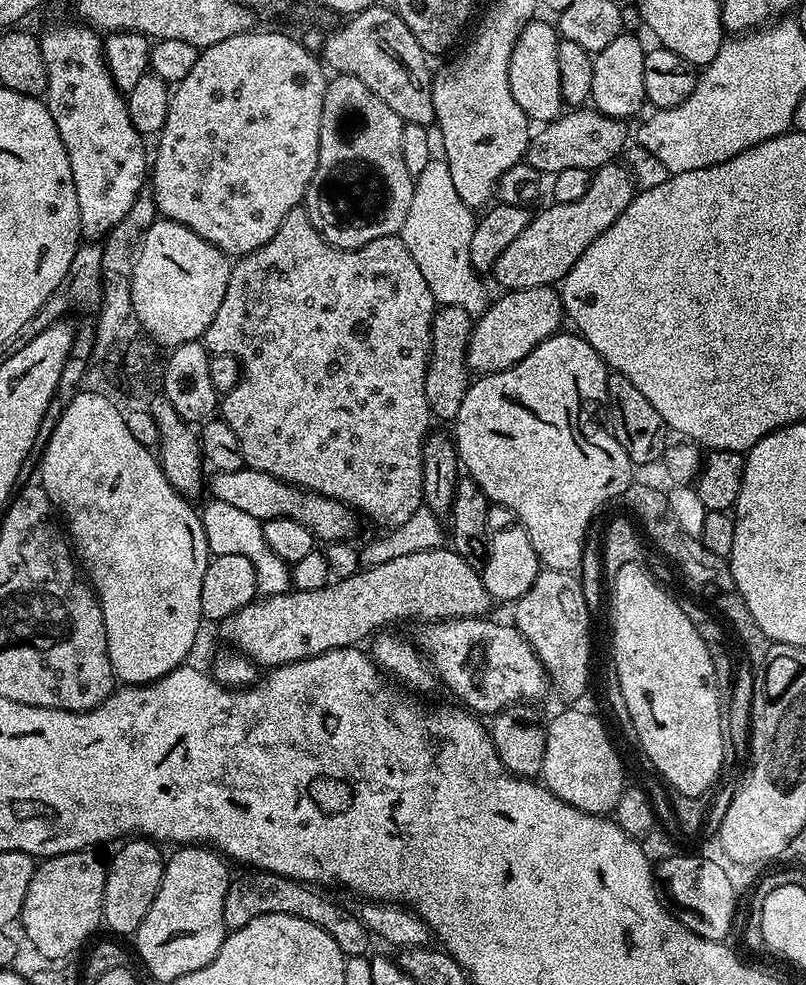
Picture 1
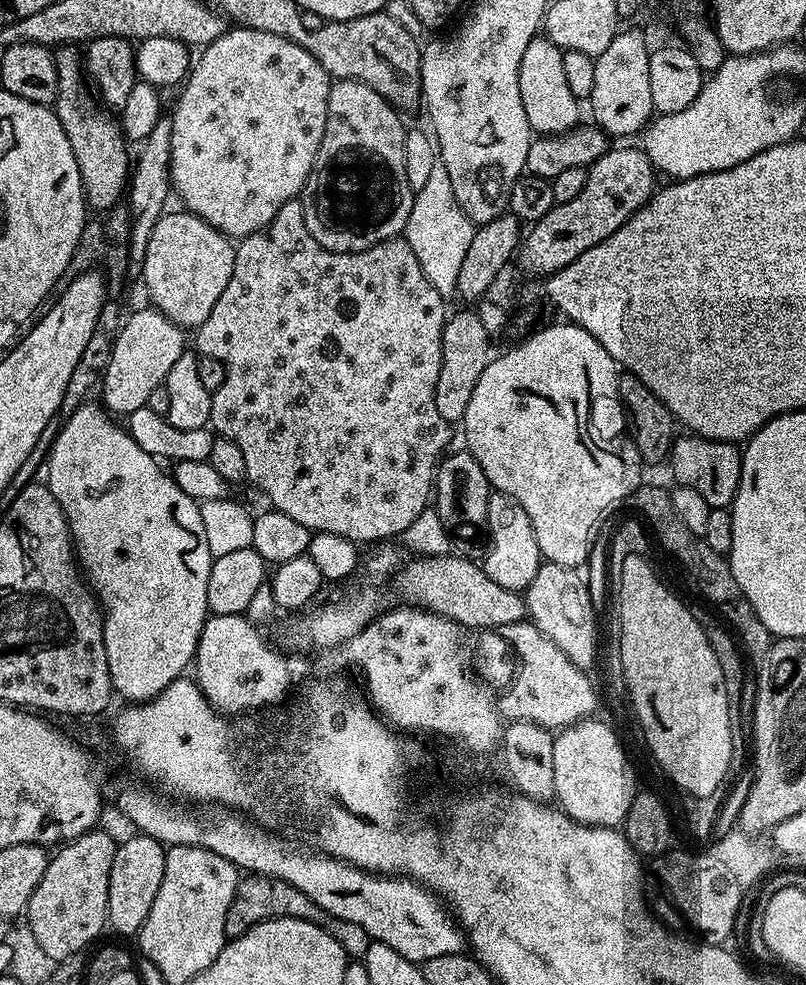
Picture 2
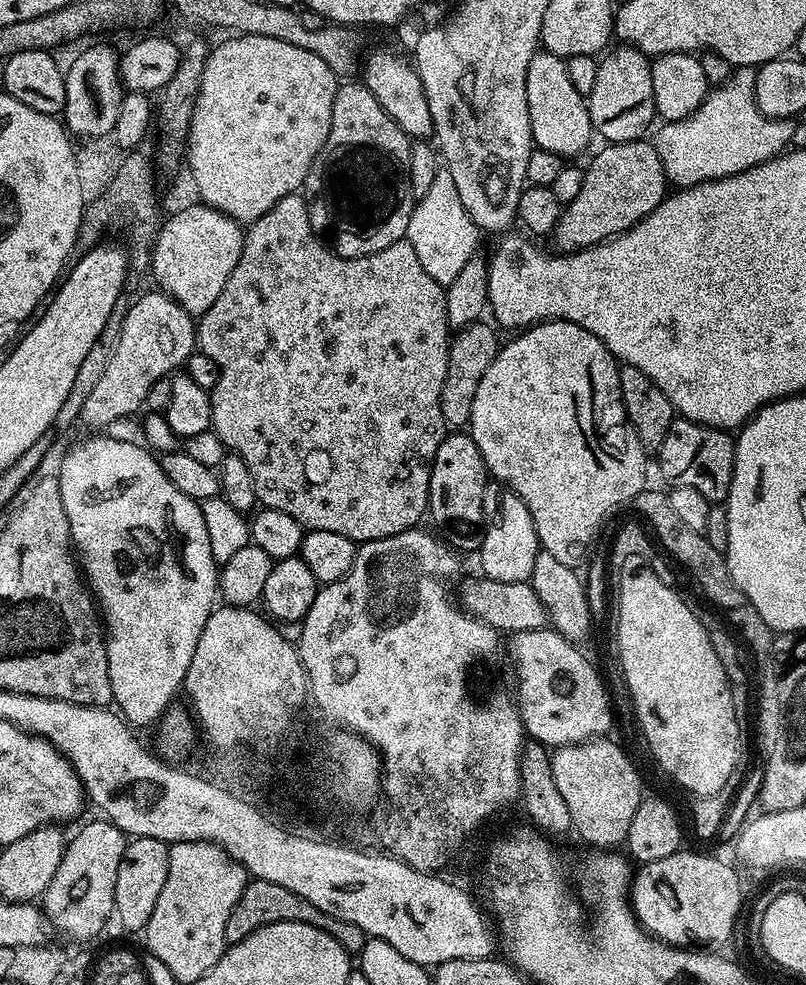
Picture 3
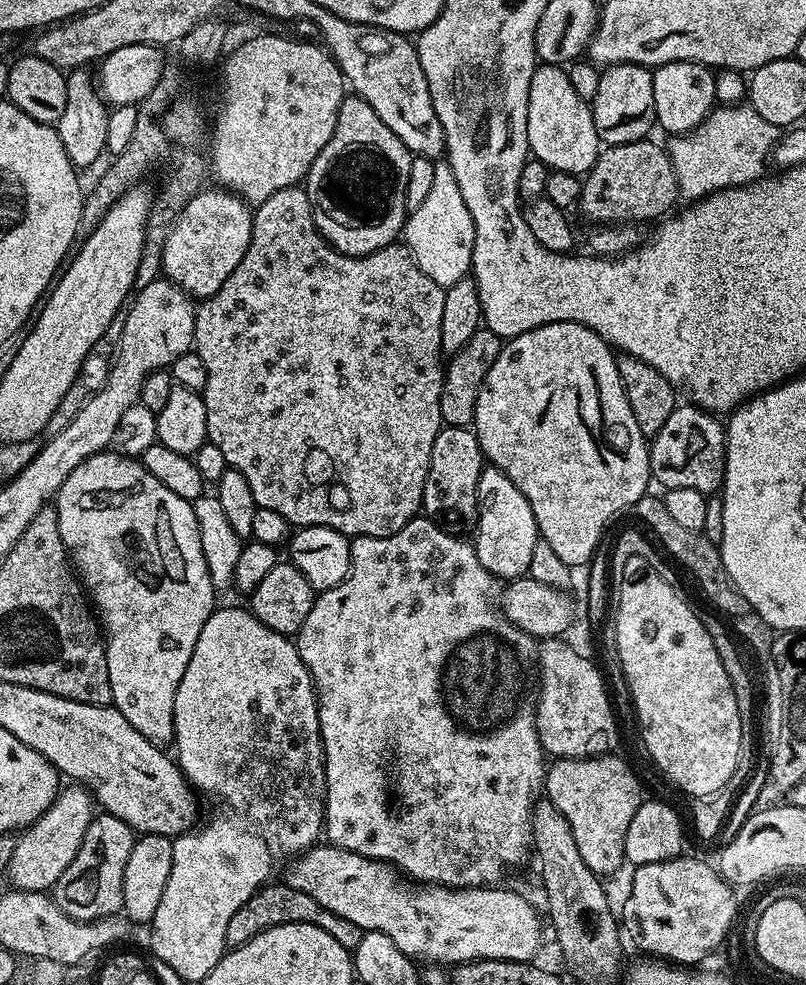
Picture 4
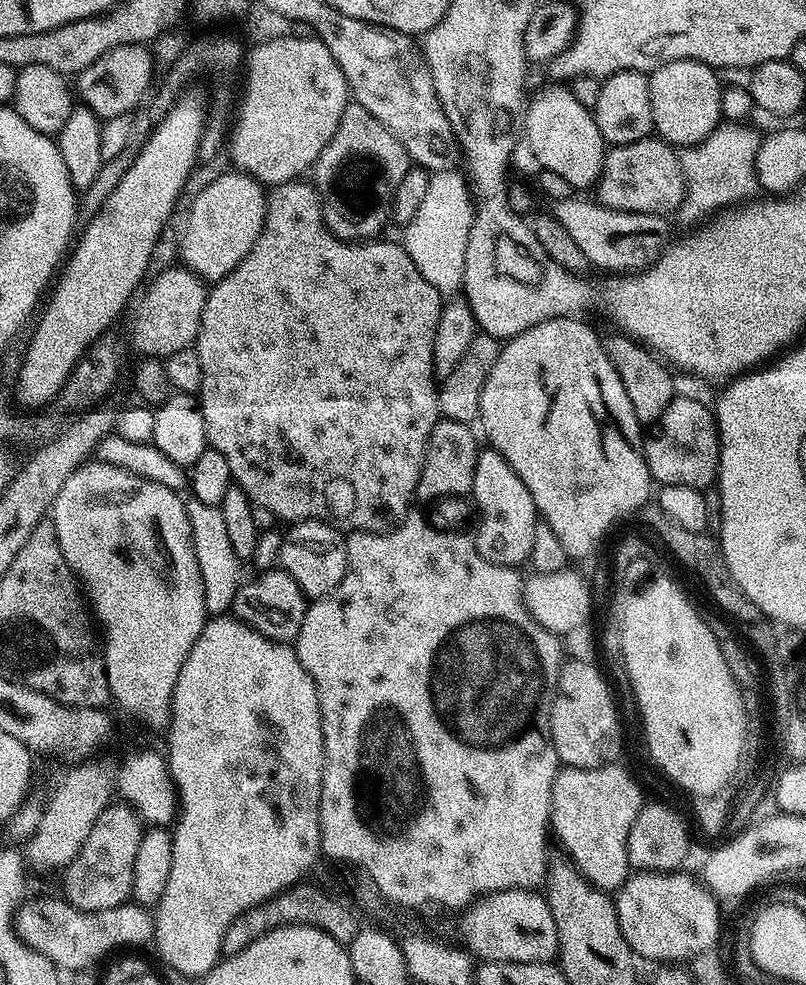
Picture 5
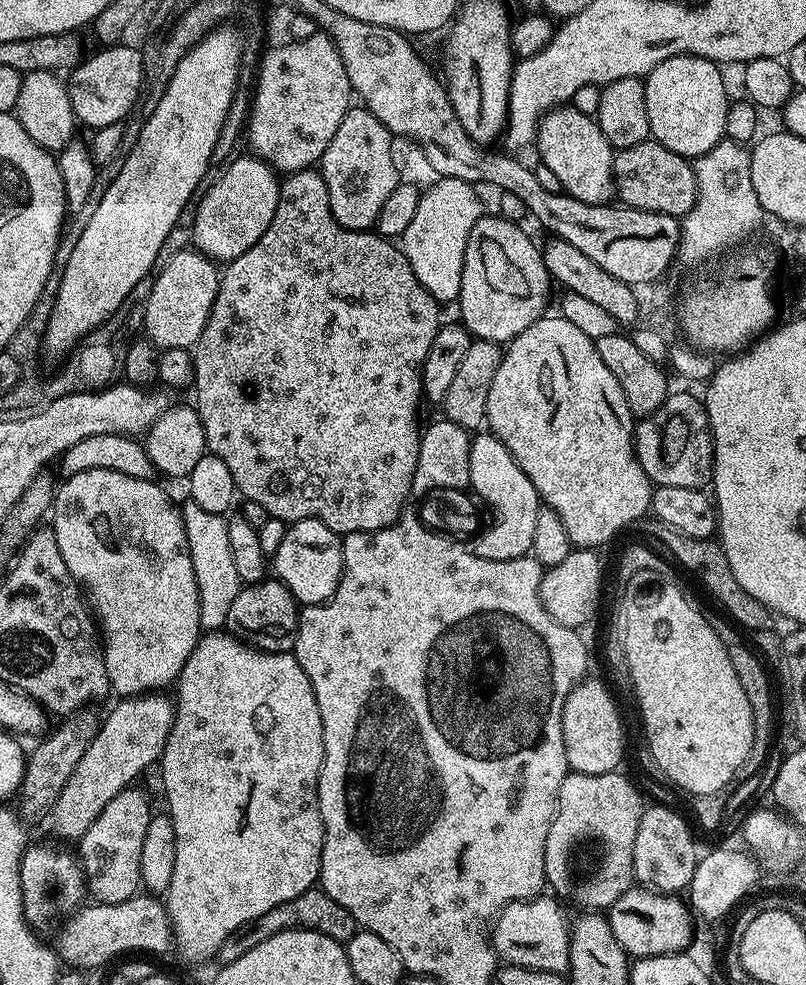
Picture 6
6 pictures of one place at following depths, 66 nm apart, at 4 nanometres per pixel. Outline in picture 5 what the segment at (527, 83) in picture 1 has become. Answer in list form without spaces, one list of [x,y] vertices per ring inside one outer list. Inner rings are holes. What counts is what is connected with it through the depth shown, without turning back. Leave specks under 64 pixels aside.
[[[548,82],[533,96],[531,93],[522,116],[522,136],[528,139],[528,148],[541,164],[539,167],[566,178],[573,190],[591,189],[600,179],[606,151],[604,139],[598,130],[593,109],[582,106],[567,83]]]

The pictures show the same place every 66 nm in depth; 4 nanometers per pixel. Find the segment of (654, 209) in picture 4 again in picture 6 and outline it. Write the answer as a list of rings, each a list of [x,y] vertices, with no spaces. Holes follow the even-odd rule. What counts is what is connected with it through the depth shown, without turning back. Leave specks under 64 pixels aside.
[[[654,139],[644,140],[629,148],[619,149],[612,157],[614,192],[626,208],[650,210],[683,218],[696,201],[696,169],[685,157],[666,150]]]

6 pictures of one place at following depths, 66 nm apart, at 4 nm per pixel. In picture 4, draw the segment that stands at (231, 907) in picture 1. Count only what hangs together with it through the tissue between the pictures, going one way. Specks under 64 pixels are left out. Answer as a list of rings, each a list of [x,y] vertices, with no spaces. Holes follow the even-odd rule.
[[[269,882],[258,889],[253,896],[246,898],[246,902],[238,906],[238,910],[234,910],[230,923],[226,925],[226,945],[229,949],[237,948],[250,942],[250,938],[257,936],[262,930],[287,924],[318,926],[326,930],[326,934],[330,934],[330,938],[334,938],[338,946],[349,950],[356,949],[365,934],[364,929],[354,926],[354,922],[349,922],[346,918],[340,918],[338,914],[332,914],[330,910],[318,906],[318,902],[310,898],[310,894],[302,894],[302,890],[294,890],[283,882]]]

